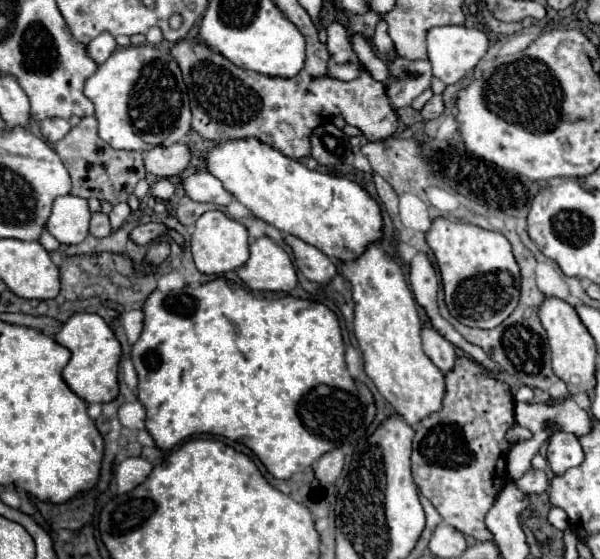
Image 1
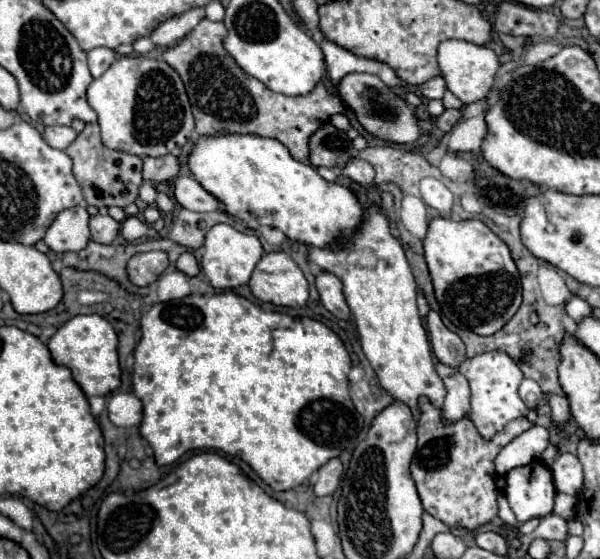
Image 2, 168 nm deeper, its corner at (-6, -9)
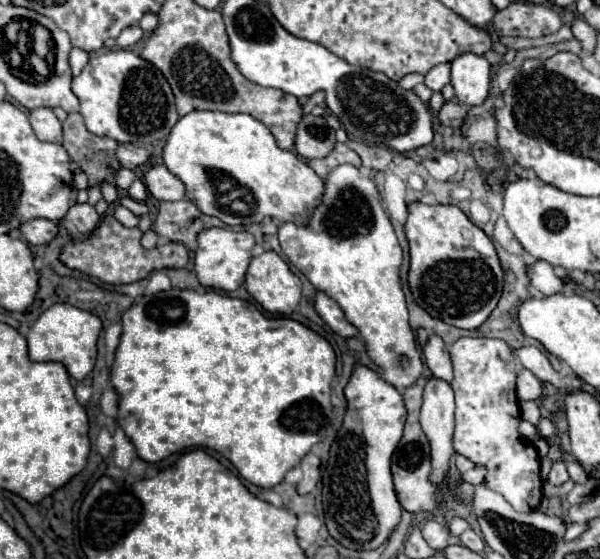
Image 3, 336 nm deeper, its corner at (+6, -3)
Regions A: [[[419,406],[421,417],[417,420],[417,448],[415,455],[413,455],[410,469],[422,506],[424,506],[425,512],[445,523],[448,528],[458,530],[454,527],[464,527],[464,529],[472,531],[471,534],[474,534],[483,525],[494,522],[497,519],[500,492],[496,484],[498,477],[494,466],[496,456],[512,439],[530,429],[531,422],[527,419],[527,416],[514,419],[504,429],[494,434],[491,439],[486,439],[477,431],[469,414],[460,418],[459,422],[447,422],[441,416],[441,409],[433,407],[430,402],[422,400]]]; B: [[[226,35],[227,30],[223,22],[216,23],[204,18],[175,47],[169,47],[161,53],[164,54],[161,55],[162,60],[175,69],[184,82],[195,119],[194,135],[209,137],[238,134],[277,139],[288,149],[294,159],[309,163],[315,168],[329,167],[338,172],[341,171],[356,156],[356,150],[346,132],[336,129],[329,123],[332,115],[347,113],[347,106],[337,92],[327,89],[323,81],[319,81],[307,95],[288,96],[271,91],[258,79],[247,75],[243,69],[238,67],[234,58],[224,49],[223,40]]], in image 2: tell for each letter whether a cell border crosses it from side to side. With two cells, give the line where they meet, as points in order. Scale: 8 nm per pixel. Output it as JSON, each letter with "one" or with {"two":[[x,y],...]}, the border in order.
{"A":"one","B":{"two":[[328,122],[322,124],[309,137],[308,162]]}}

